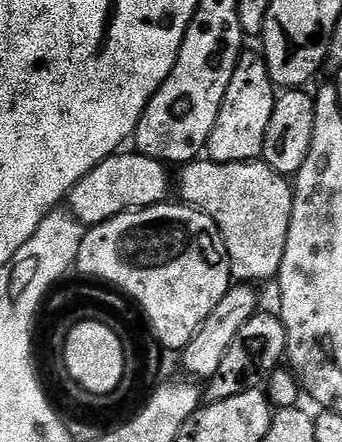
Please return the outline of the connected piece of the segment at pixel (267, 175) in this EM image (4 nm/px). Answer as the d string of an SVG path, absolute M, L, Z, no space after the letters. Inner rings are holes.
M200 157L184 166L177 179L178 198L184 204L196 207L217 225L225 241L232 280L248 285L260 285L266 279L274 280L285 257L285 241L289 237L289 221L293 213L293 187L284 176L262 161L250 163L215 163Z

